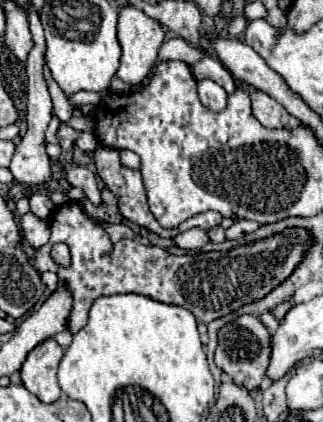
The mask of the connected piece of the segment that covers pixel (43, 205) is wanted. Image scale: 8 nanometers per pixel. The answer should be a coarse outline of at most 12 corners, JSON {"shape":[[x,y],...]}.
{"shape":[[43,193],[31,195],[31,213],[49,221],[53,201]]}

